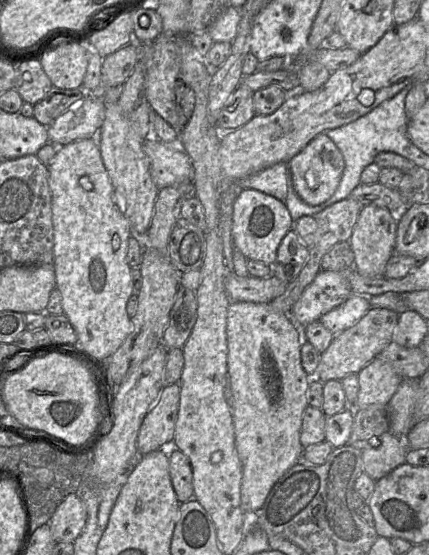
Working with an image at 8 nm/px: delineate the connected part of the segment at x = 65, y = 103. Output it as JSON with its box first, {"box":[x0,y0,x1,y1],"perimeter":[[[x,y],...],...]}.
{"box":[33,86,88,126],"perimeter":[[[81,86],[75,89],[52,87],[44,99],[33,106],[33,117],[44,126],[50,126],[55,119],[69,110],[75,102],[82,102],[88,96]]]}

